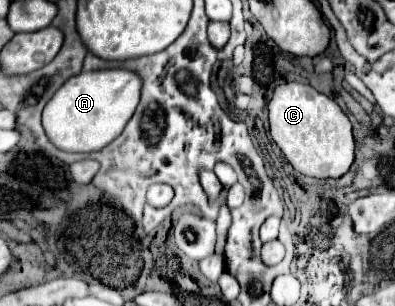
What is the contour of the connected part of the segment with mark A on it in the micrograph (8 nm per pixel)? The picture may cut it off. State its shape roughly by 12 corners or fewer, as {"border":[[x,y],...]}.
{"border":[[127,69],[81,71],[43,111],[73,153],[121,135],[141,99]]}

